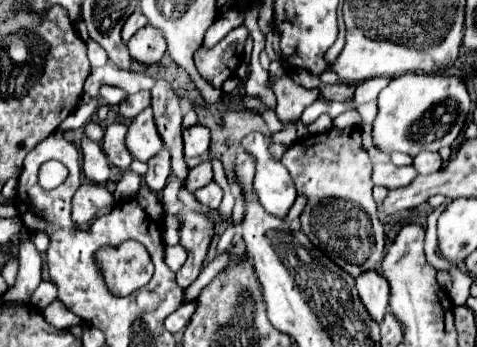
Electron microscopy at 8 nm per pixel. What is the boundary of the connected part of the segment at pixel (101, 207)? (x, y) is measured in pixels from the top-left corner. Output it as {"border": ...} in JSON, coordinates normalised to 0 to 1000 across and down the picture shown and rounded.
{"border":[[[172,530],[151,571],[151,640],[168,663],[184,663],[193,640],[239,599],[239,571],[210,530]]]}

